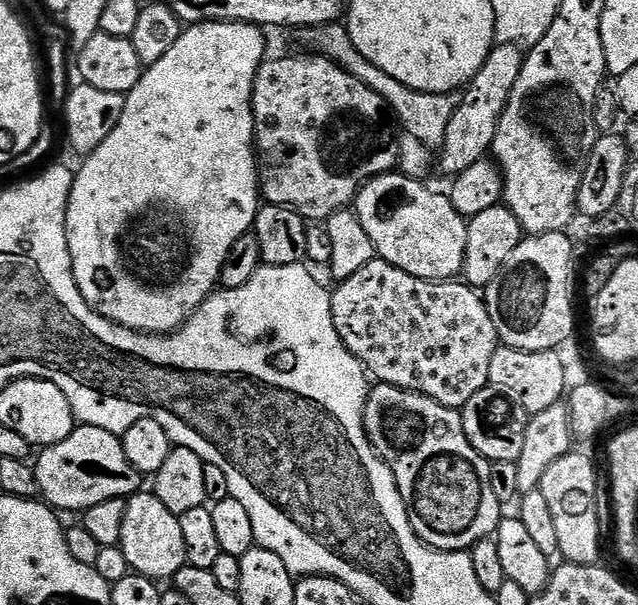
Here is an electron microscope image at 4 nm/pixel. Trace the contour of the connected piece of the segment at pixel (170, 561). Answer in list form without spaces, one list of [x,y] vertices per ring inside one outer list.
[[[138,491],[126,500],[119,547],[123,555],[127,555],[127,563],[132,572],[150,577],[158,583],[168,582],[187,563],[181,518],[178,514],[167,511],[167,507],[163,507],[157,494],[152,491]]]

